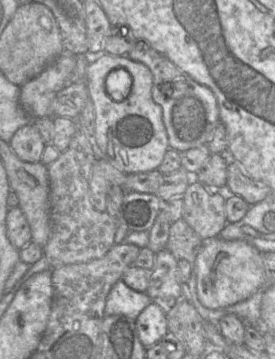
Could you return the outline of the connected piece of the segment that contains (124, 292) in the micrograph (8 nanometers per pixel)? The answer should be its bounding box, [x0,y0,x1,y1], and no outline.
[105,279,152,320]

